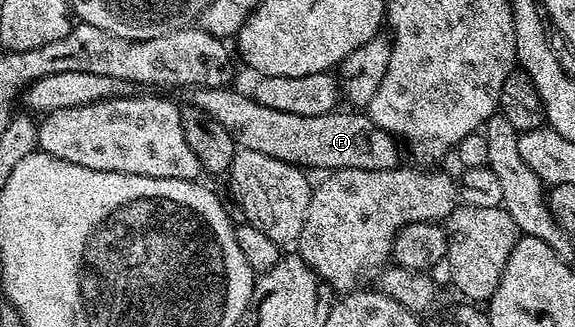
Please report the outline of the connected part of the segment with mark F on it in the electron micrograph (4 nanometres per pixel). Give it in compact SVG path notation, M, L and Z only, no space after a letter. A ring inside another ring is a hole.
M231 86L221 88L192 87L189 92L191 94L190 103L194 107L205 110L205 114L209 114L209 118L221 122L221 126L225 126L225 130L229 130L230 136L240 149L249 149L255 153L267 154L279 161L285 161L287 164L297 164L302 168L321 168L323 172L337 169L383 170L396 168L400 163L397 148L399 144L396 137L377 127L366 113L355 110L347 110L351 112L336 110L327 112L324 115L285 114L284 111L261 106L248 93L245 95L233 89L234 87Z

